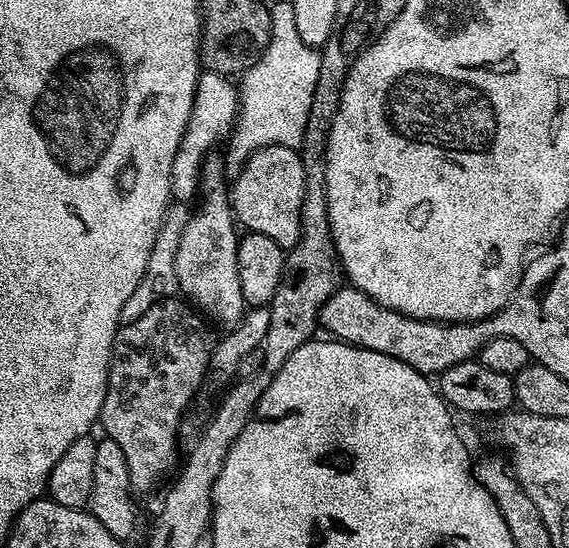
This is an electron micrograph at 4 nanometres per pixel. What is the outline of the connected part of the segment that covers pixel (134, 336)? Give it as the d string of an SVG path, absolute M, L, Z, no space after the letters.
M166 298L153 304L147 314L135 318L129 324L121 324L113 339L107 394L103 398L99 424L105 427L104 435L117 442L123 450L127 458L130 486L138 493L147 491L168 470L177 452L177 427L181 424L181 415L188 410L205 375L210 375L215 340L209 337L205 327L206 321L184 299Z

